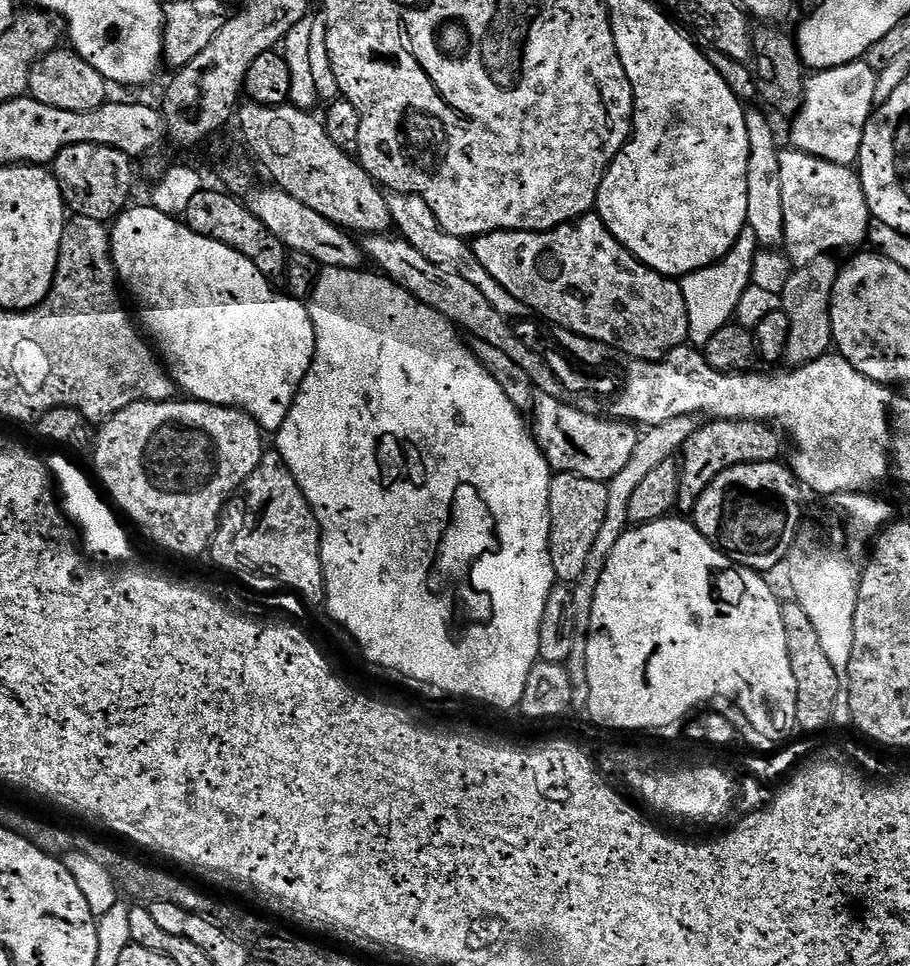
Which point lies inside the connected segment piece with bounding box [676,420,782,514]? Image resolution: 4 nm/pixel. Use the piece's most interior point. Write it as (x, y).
(718, 445)

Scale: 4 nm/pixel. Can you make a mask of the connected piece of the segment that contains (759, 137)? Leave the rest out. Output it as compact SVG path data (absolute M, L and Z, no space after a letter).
M749 109L745 113L746 130L750 141L750 157L747 159L746 178L746 225L754 239L764 250L784 248L786 218L782 214L782 178L779 147L769 120L758 110Z

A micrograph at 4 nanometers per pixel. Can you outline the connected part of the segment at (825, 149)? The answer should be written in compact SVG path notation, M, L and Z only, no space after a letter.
M863 59L837 68L816 70L805 79L802 110L791 121L791 147L814 158L835 164L855 165L868 120L876 108L874 90L877 72Z

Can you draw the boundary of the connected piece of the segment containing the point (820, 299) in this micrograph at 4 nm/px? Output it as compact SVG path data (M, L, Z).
M831 255L815 259L804 268L796 268L794 274L786 282L782 295L782 310L788 316L788 346L784 351L784 360L792 366L809 364L818 358L829 355L833 347L832 342L832 295L834 294L834 282L838 282L841 265L835 264Z

